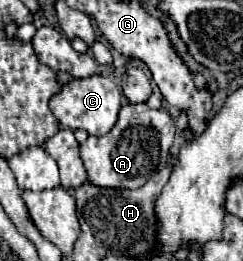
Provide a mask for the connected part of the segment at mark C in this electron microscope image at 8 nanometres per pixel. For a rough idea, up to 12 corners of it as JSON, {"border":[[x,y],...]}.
{"border":[[93,75],[63,85],[49,107],[61,127],[101,137],[121,91]]}

